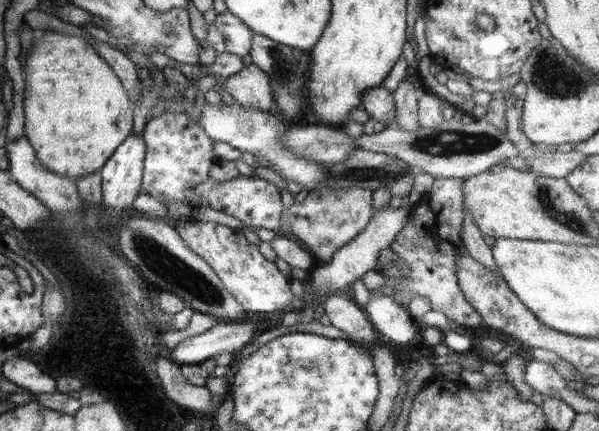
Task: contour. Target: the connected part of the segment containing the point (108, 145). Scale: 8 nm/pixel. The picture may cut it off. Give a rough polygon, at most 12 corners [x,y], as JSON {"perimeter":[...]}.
{"perimeter":[[84,38],[26,53],[26,139],[51,172],[98,173],[133,101]]}

